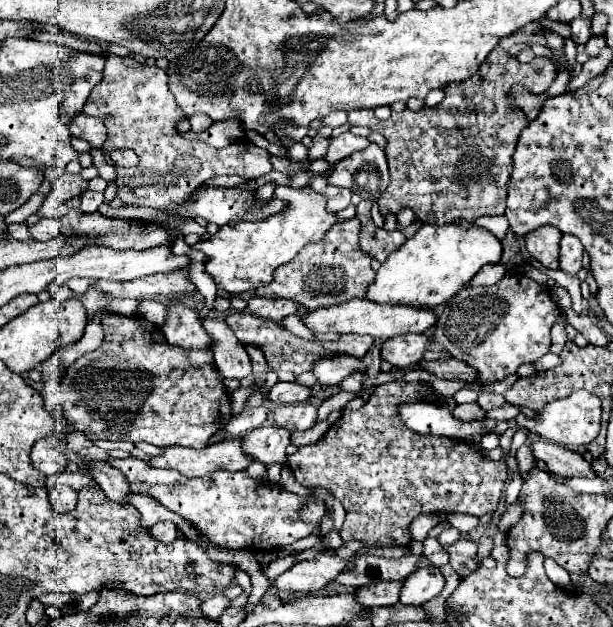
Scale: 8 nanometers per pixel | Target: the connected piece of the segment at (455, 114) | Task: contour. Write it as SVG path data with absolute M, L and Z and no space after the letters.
M498 47L488 53L474 77L468 77L462 85L446 85L444 99L438 105L414 113L414 121L400 125L400 133L388 139L390 185L378 199L382 215L410 207L416 217L430 225L448 225L458 217L504 215L512 155L518 133L528 123L520 107L504 95L510 81L504 75L492 77L490 73L534 73L534 89L548 89L558 69L548 57L520 63Z

